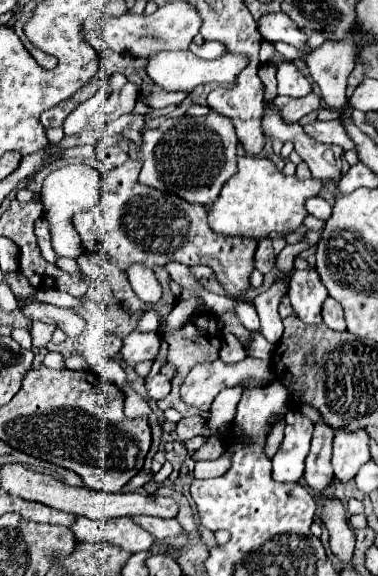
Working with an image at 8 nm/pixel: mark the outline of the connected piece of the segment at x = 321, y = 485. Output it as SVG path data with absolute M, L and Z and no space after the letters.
M322 419L314 425L314 435L312 435L312 449L306 457L306 485L322 495L322 491L328 487L328 483L332 481L332 465L330 465L330 457L332 457L332 439L334 439L334 429L330 425L326 425Z

